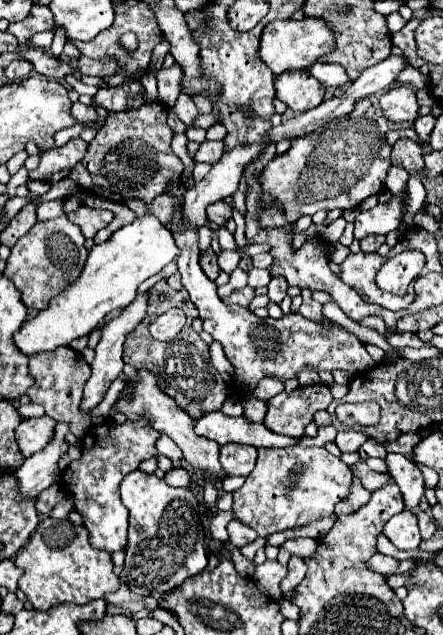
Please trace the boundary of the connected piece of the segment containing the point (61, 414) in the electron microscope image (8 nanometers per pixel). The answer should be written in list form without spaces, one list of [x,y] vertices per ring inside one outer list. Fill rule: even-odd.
[[[60,346],[58,350],[34,354],[30,358],[30,374],[36,380],[34,386],[28,388],[28,396],[32,398],[32,402],[42,404],[46,414],[56,422],[68,422],[70,432],[84,438],[92,426],[90,416],[78,412],[82,390],[90,376],[90,364],[84,360],[84,356],[70,346]]]

